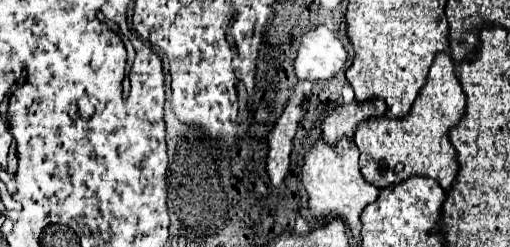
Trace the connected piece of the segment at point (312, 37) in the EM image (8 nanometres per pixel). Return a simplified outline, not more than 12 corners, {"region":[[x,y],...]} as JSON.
{"region":[[315,26],[295,56],[299,80],[333,78],[347,62],[341,40]]}

